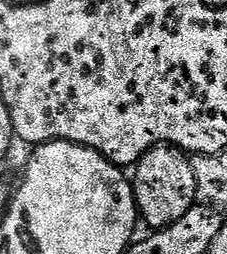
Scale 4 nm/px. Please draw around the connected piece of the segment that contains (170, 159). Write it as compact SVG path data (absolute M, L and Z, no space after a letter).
M153 146L132 167L134 203L138 205L138 217L150 225L151 231L163 230L182 219L199 201L198 181L191 155L178 146Z

